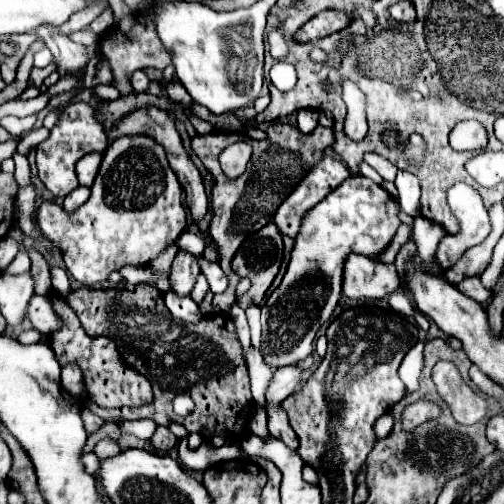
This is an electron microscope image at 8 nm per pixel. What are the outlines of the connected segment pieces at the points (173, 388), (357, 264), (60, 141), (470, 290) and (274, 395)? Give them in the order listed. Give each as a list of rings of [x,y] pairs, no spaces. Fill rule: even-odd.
[[[136,284],[134,290],[116,290],[114,288],[78,288],[66,296],[68,306],[80,318],[84,330],[90,336],[106,336],[116,342],[118,352],[124,356],[126,364],[132,370],[140,370],[146,376],[154,390],[154,400],[146,406],[122,408],[124,420],[140,420],[150,418],[156,424],[170,426],[172,422],[180,422],[188,432],[198,432],[204,438],[212,434],[222,434],[226,438],[238,440],[244,436],[248,426],[248,416],[252,410],[252,394],[250,394],[250,378],[248,368],[242,362],[242,346],[238,342],[236,328],[226,316],[210,316],[200,322],[174,322],[168,308],[164,306],[164,294],[148,284]]]
[[[350,254],[344,264],[342,294],[348,298],[384,298],[400,288],[394,264],[382,264],[362,254]]]
[[[84,102],[70,104],[62,108],[60,122],[50,130],[50,138],[38,144],[36,148],[38,176],[56,198],[66,198],[78,186],[76,172],[74,172],[76,162],[90,152],[104,152],[106,148],[108,148],[108,136],[104,126],[96,122],[96,110]]]
[[[466,278],[466,280],[462,282],[460,290],[462,290],[466,296],[470,296],[472,300],[482,302],[482,304],[484,304],[486,300],[490,300],[490,298],[492,298],[492,292],[482,290],[482,284],[480,284],[480,280],[478,280],[478,278]]]
[[[284,366],[274,372],[274,378],[270,382],[270,388],[266,392],[268,404],[282,402],[288,394],[296,392],[302,382],[302,370],[298,366]]]

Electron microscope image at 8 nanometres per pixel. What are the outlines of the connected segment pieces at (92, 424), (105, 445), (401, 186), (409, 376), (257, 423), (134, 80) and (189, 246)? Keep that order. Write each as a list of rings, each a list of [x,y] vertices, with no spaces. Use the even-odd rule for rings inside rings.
[[[88,408],[82,410],[82,420],[84,420],[84,428],[86,428],[88,434],[90,434],[90,432],[96,432],[96,430],[104,424],[104,420],[98,418],[96,414],[92,414]]]
[[[100,440],[100,442],[96,444],[96,448],[94,448],[94,454],[96,454],[100,460],[110,458],[110,456],[116,456],[118,452],[120,452],[120,446],[118,446],[118,442],[114,442],[114,440]]]
[[[400,170],[396,180],[394,180],[396,188],[398,188],[398,202],[400,202],[400,210],[412,218],[416,218],[420,214],[420,184],[418,178],[406,170]]]
[[[418,342],[416,346],[410,348],[410,352],[404,356],[402,364],[400,364],[400,378],[406,384],[408,392],[416,392],[418,384],[420,384],[420,374],[424,368],[424,346],[426,342]]]
[[[262,406],[254,408],[252,416],[250,416],[250,430],[262,438],[268,436],[268,426],[266,426],[266,410]]]
[[[136,70],[136,72],[132,74],[132,78],[130,78],[130,84],[132,84],[132,88],[134,88],[136,92],[146,92],[148,86],[150,86],[150,78],[148,78],[142,70]]]
[[[184,232],[178,240],[176,240],[176,244],[180,246],[180,248],[184,248],[184,250],[190,250],[190,254],[194,254],[194,256],[202,256],[204,254],[204,250],[208,248],[208,246],[212,246],[214,250],[218,250],[216,246],[214,246],[214,242],[212,240],[208,240],[208,238],[204,238],[204,236],[200,236],[200,234],[194,234],[194,232]]]

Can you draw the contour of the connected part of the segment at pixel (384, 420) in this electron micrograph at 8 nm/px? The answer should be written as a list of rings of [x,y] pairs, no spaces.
[[[384,414],[384,416],[376,422],[376,426],[374,426],[374,434],[376,434],[376,438],[378,438],[378,440],[386,438],[386,436],[392,432],[392,426],[394,426],[392,414]]]

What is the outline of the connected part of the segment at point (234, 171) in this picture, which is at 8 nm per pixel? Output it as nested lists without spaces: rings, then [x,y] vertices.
[[[236,142],[220,154],[220,166],[224,174],[234,180],[246,170],[250,156],[252,156],[252,146],[248,142]]]

